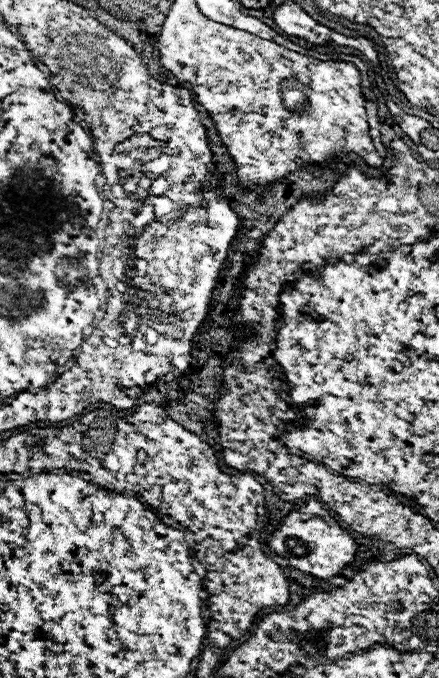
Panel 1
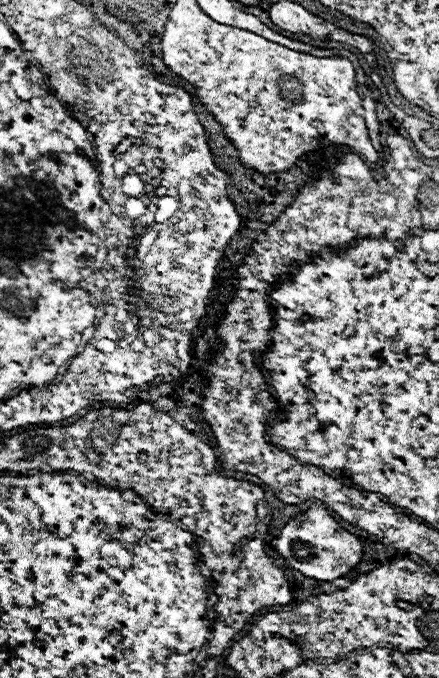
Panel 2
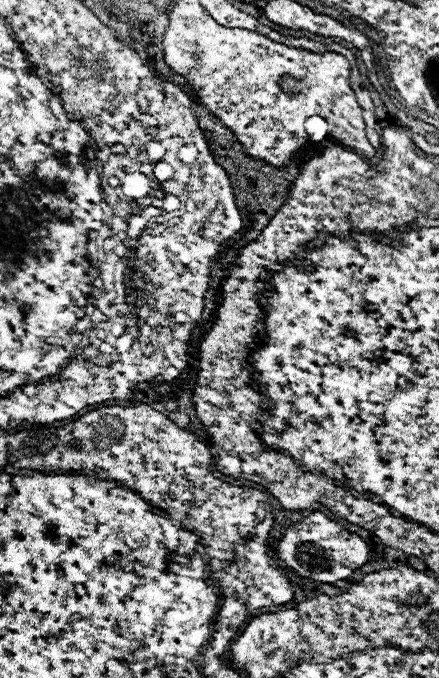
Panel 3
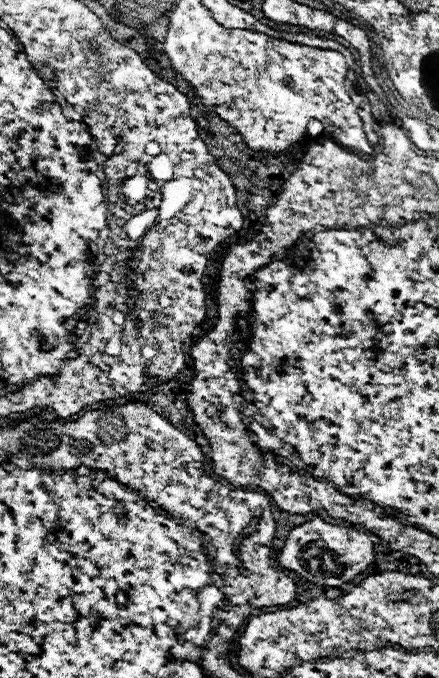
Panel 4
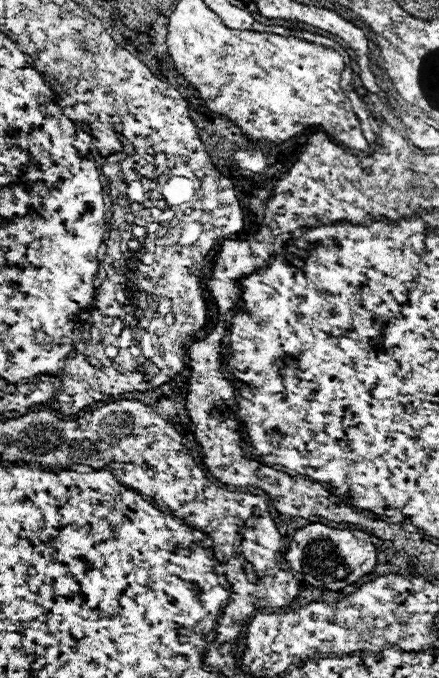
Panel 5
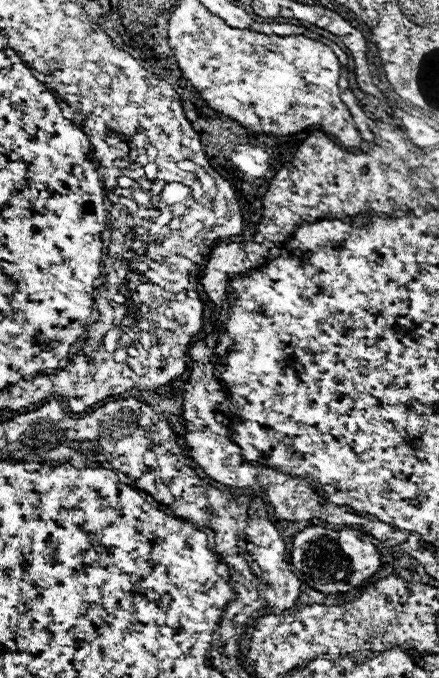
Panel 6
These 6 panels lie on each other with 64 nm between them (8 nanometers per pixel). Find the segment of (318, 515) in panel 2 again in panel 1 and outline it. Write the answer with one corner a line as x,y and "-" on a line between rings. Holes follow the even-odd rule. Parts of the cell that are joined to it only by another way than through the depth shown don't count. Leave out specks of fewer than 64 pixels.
310,500
304,506
290,512
282,520
278,530
268,538
268,546
282,558
288,558
290,566
314,578
340,576
342,568
354,562
354,556
358,550
354,538
348,532
344,532
338,526
338,522
328,514
328,510
324,510
322,504
316,500

